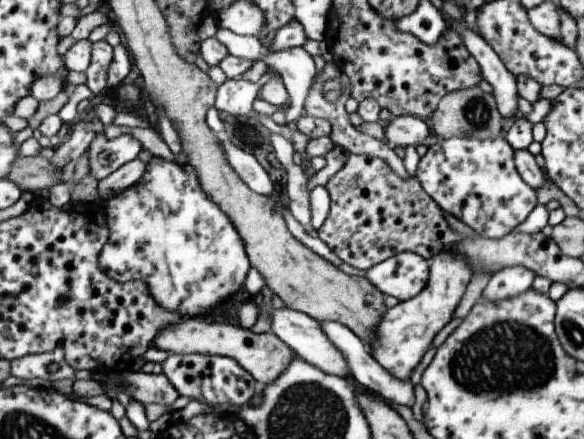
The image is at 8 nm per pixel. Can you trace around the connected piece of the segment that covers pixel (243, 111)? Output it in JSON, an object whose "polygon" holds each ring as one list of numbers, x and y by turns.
{"polygon":[[267,69,255,83,244,81,240,77,224,81,221,85,217,86,214,108,217,111,227,111,229,115,233,116,255,118,255,115,259,113,253,110,251,103,258,97,261,85,265,81,269,81,269,77,273,77,273,72]]}

